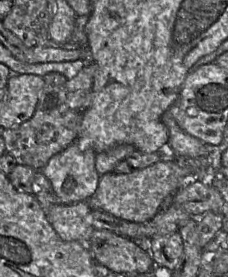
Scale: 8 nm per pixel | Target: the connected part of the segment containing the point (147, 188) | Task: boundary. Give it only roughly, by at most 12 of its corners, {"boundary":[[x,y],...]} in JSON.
{"boundary":[[163,158],[129,174],[103,174],[99,210],[140,223],[193,179]]}

